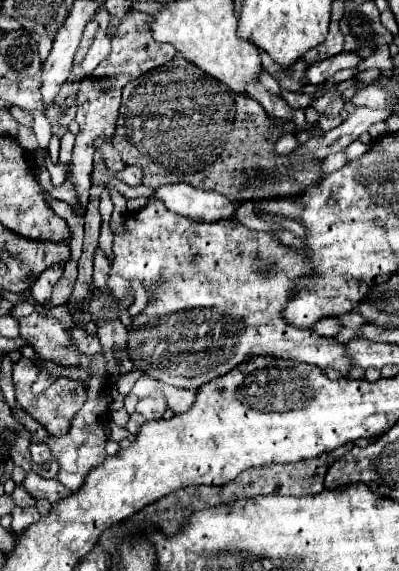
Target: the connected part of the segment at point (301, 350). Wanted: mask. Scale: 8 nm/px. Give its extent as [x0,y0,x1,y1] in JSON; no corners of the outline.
[110,197,352,389]

